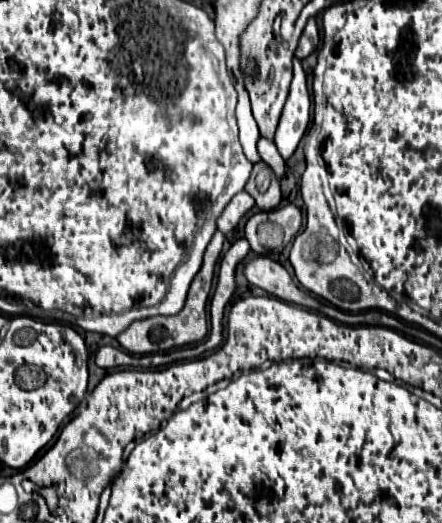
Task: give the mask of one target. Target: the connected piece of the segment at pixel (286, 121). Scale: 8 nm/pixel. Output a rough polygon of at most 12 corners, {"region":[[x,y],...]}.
{"region":[[301,61],[275,133],[285,159],[307,129],[311,99]]}

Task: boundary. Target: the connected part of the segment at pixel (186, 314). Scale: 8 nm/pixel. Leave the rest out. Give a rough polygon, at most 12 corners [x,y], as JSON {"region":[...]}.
{"region":[[215,231],[183,311],[131,323],[117,341],[163,353],[207,335],[205,305],[225,235]]}

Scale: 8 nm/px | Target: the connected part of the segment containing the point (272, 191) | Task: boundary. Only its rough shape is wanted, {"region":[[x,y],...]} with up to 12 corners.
{"region":[[263,161],[245,189],[263,211],[281,201],[279,179]]}

